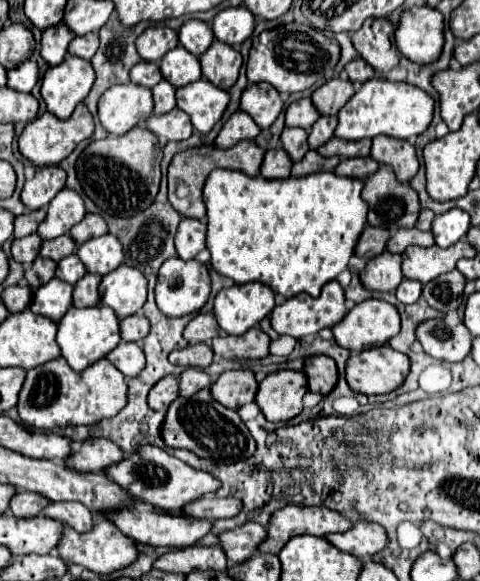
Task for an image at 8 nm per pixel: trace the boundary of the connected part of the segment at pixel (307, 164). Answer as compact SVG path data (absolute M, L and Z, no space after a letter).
M309 150L303 160L295 162L293 164L293 170L291 170L291 176L293 178L299 178L299 176L305 176L305 174L313 174L313 172L325 172L325 170L333 170L335 166L339 164L339 158L323 158L319 156L315 150Z

